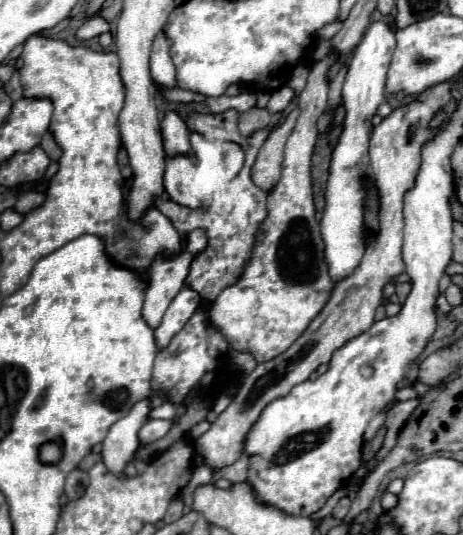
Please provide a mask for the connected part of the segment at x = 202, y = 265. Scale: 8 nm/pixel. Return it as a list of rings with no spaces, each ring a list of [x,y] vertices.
[[[272,122],[268,128],[256,130],[254,134],[250,134],[246,138],[246,162],[244,162],[244,168],[228,184],[228,190],[224,194],[220,194],[220,196],[214,198],[214,204],[212,204],[210,210],[200,210],[200,208],[192,210],[192,208],[176,204],[172,200],[156,198],[156,208],[166,218],[170,218],[170,222],[174,224],[174,228],[182,236],[186,236],[194,228],[202,228],[208,234],[208,248],[194,258],[194,262],[190,266],[190,274],[186,278],[186,284],[192,286],[202,296],[202,300],[206,300],[206,302],[212,302],[226,286],[230,286],[230,284],[234,284],[238,280],[238,276],[240,276],[246,260],[250,258],[252,244],[254,244],[254,234],[256,234],[260,222],[266,218],[266,192],[260,190],[252,182],[250,170],[254,166],[258,150],[262,148],[262,144],[266,142],[266,138],[274,130],[274,124],[276,122]]]

